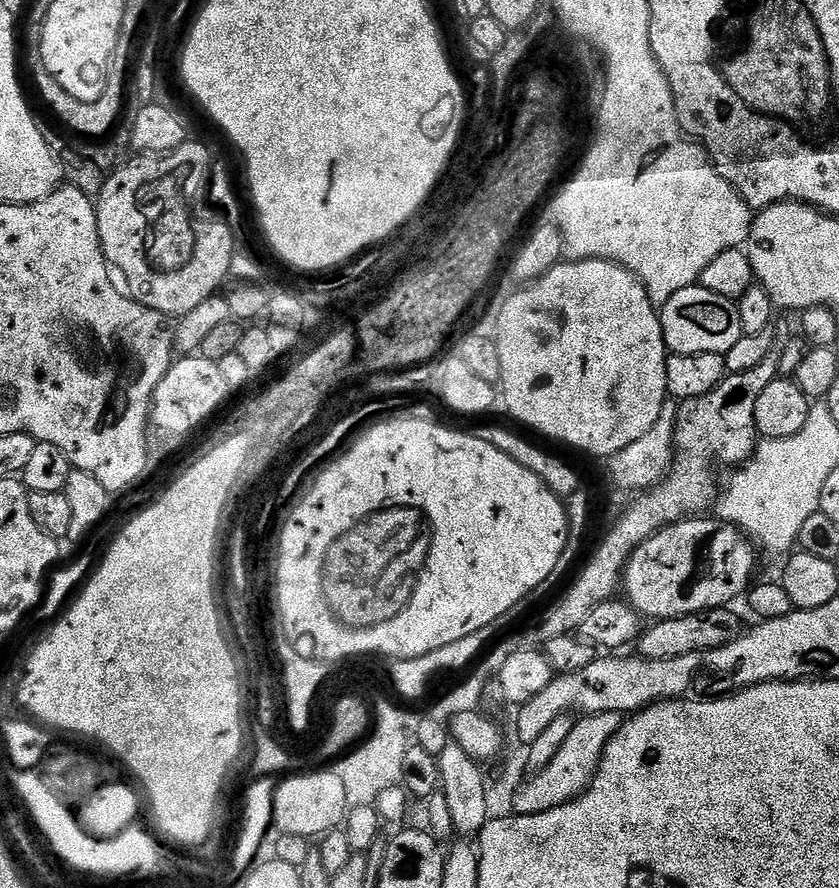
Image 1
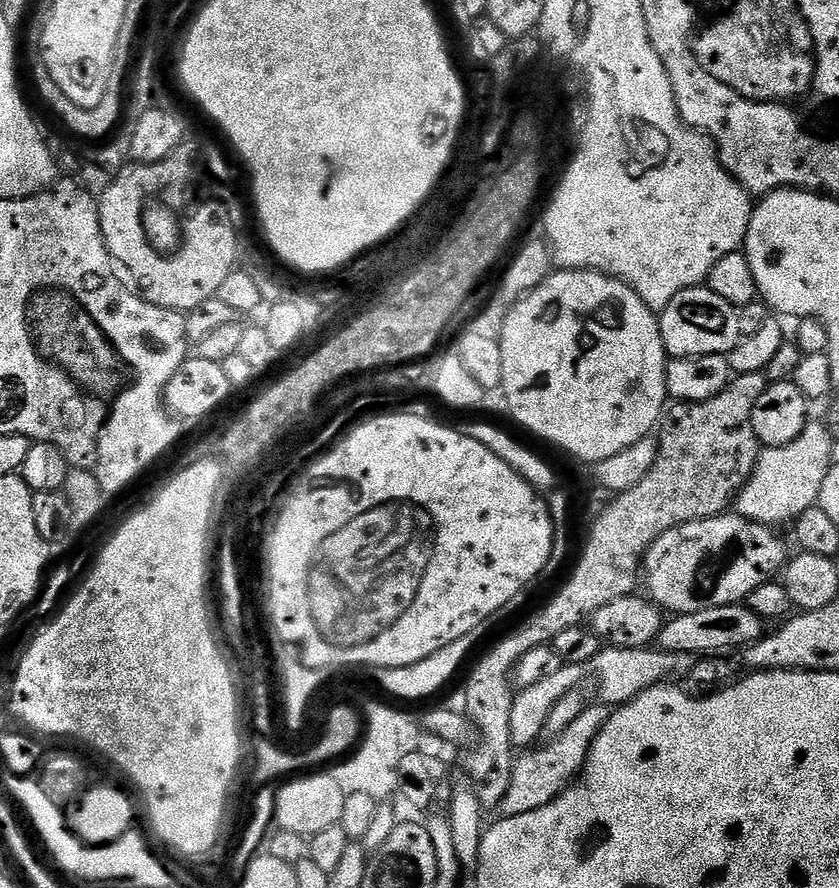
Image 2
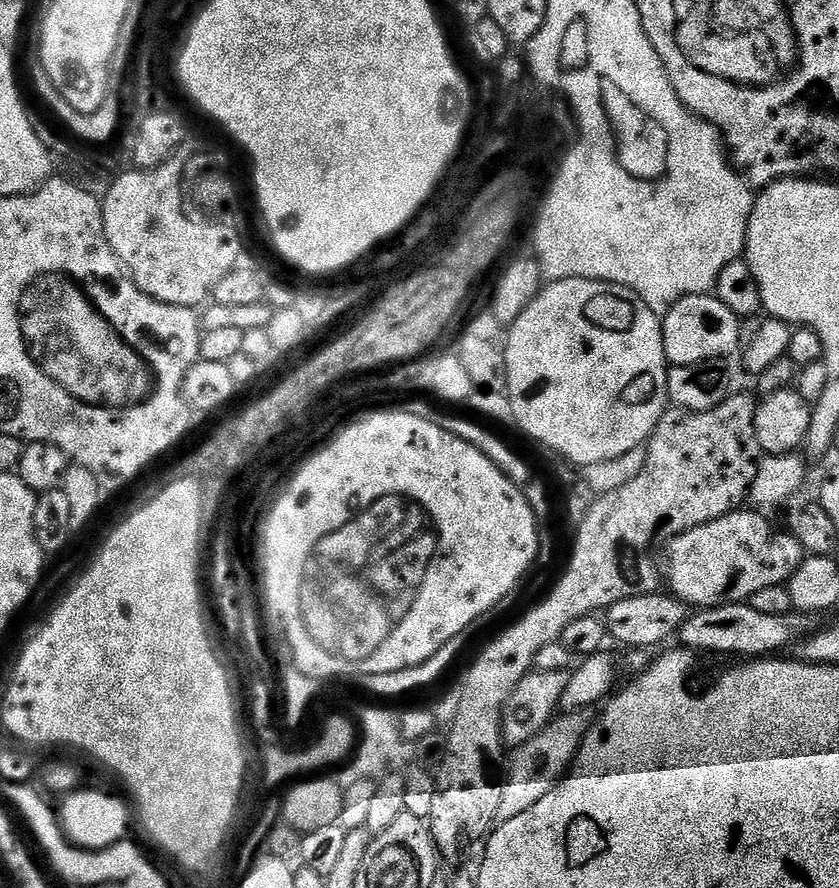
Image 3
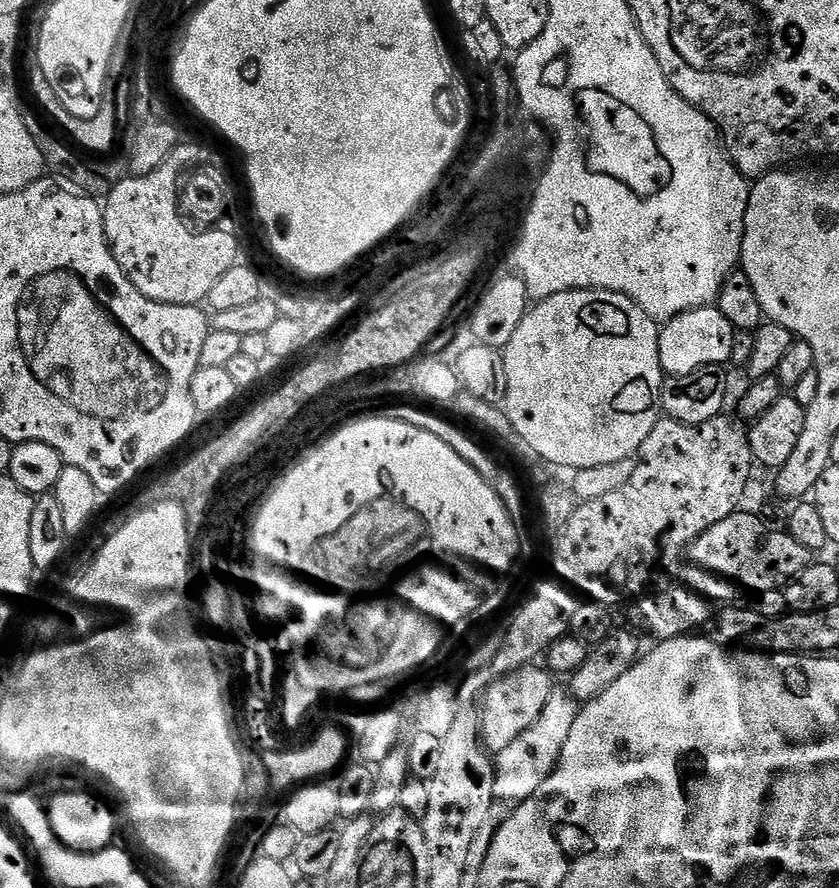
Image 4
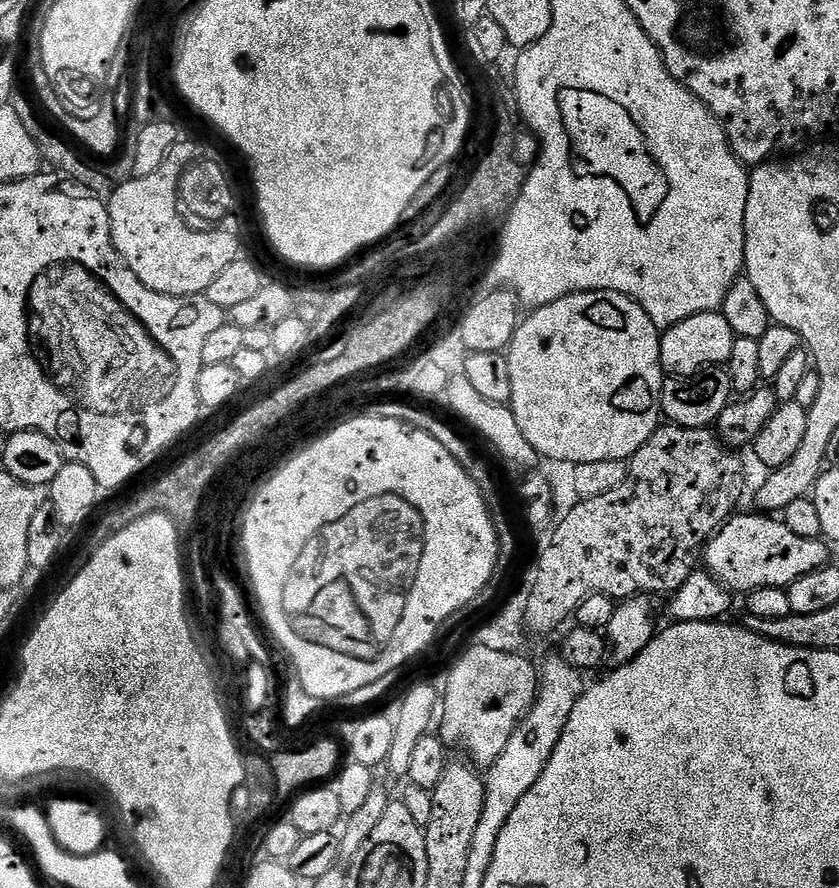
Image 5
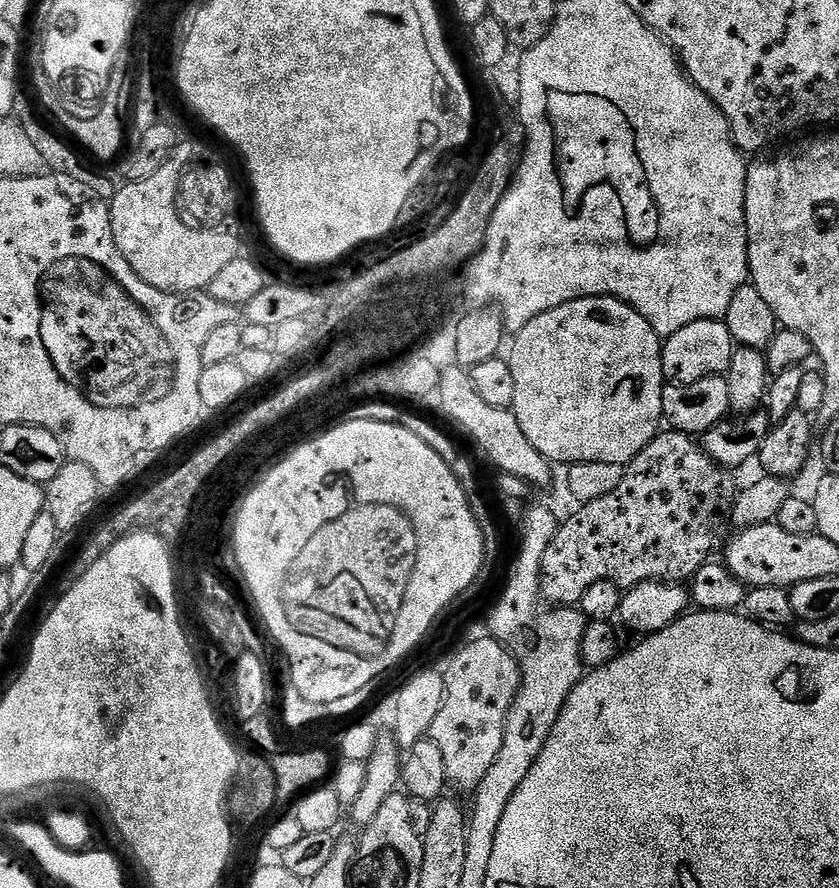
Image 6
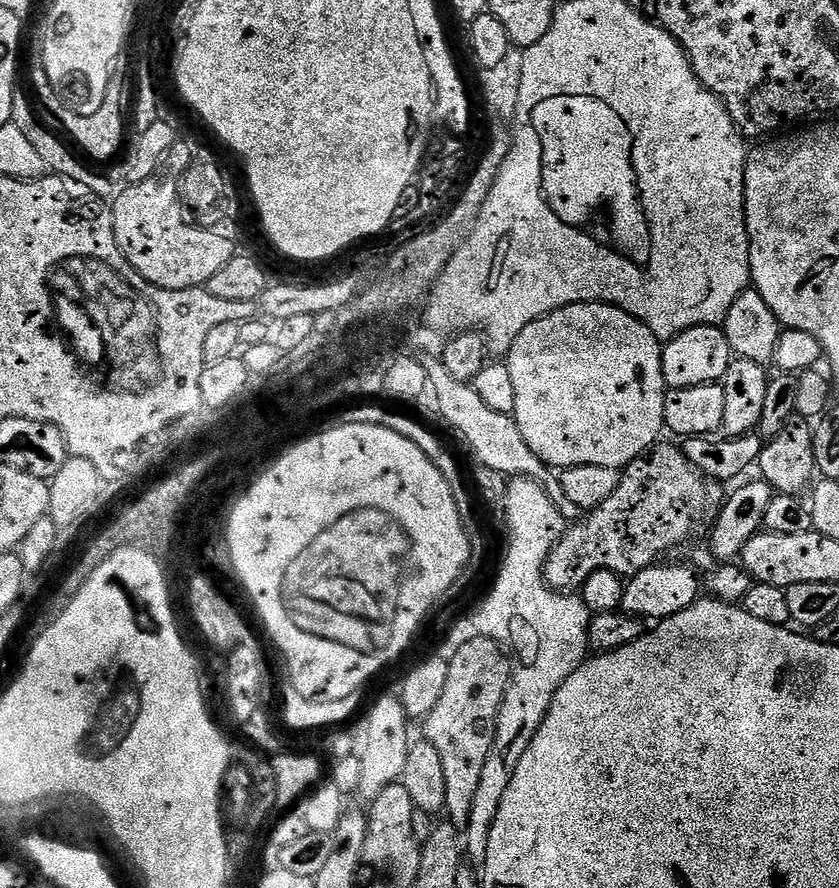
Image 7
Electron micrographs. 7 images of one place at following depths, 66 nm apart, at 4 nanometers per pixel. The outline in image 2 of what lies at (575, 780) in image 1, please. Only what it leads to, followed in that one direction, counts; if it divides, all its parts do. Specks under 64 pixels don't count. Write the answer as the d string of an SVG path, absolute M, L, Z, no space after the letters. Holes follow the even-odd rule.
M589 706L587 710L578 717L575 722L570 722L558 738L547 741L543 746L533 747L525 751L524 756L515 761L512 766L512 777L510 786L506 790L504 799L500 801L499 811L504 812L505 817L526 814L530 810L538 810L546 806L554 798L558 798L564 793L564 789L573 783L572 780L581 775L584 771L584 763L588 761L590 746L594 738L600 732L600 727L608 721L609 709L604 706Z

